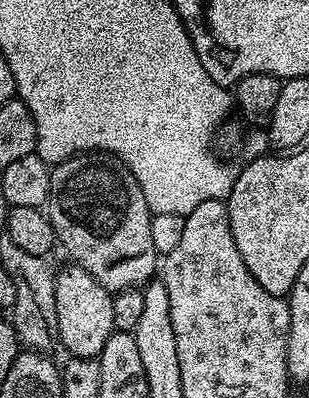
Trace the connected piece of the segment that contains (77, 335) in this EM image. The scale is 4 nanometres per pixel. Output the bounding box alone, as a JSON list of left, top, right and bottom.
[55,262,114,358]

